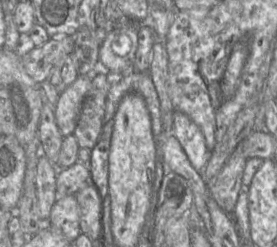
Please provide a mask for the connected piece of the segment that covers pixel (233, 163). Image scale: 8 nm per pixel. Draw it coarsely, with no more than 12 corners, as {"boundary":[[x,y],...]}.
{"boundary":[[242,141],[207,185],[210,195],[232,214],[247,158]]}

